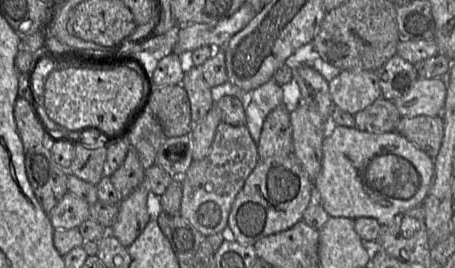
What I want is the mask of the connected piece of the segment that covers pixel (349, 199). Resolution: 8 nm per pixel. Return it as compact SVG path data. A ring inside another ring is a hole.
M331 125L322 142L321 170L312 181L316 201L330 217L373 218L388 226L396 215L419 206L425 199L434 175L434 160L397 132L373 134Z

